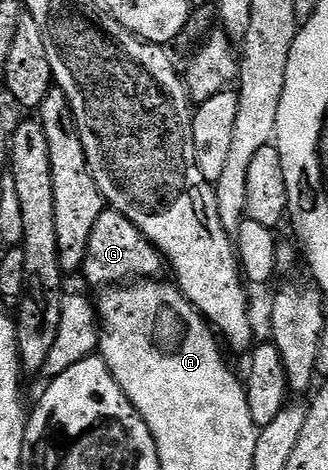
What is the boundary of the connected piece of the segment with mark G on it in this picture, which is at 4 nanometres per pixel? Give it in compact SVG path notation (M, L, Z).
M107 209L97 219L95 229L91 233L89 252L85 255L83 272L100 289L110 285L121 285L138 277L153 277L163 263L163 255L156 244L145 236L136 222L133 223L121 211Z

